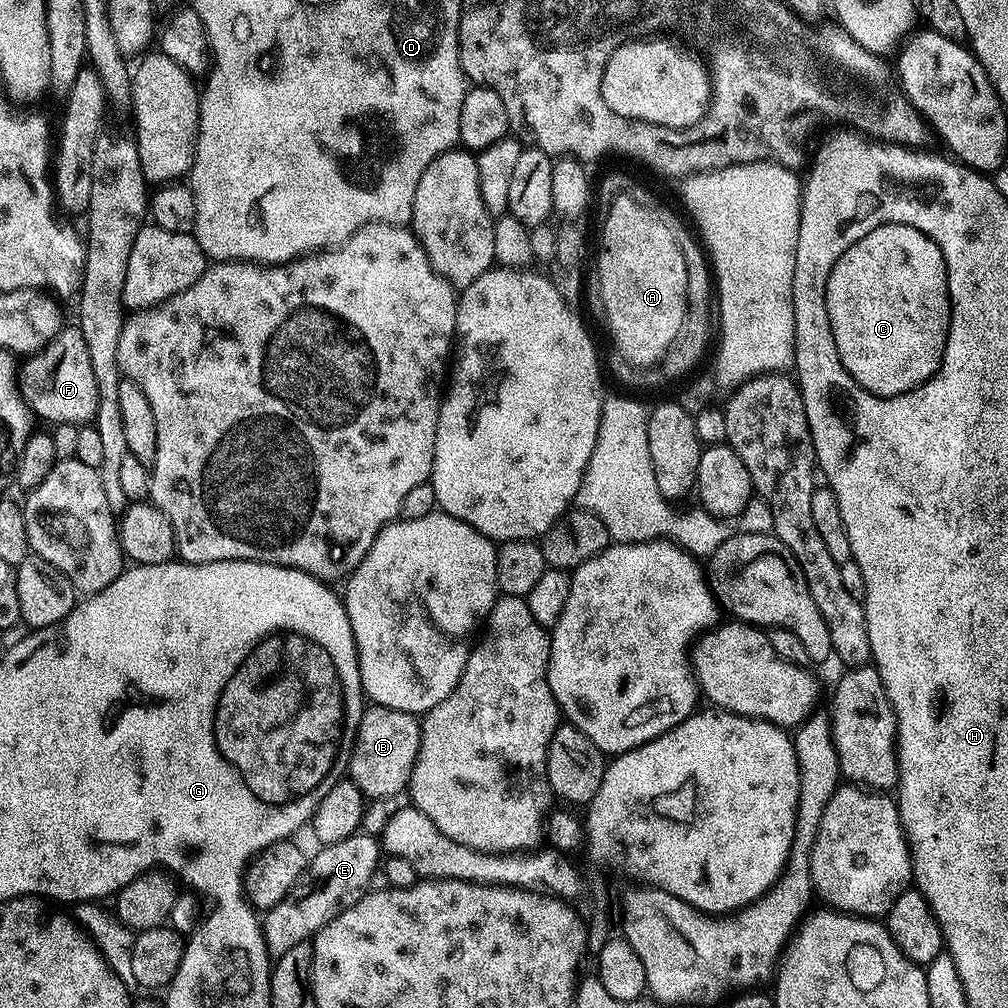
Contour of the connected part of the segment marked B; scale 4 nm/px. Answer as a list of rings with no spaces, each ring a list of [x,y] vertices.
[[[379,706],[365,707],[356,727],[356,740],[348,758],[347,779],[352,780],[365,797],[396,796],[408,786],[409,774],[420,745],[420,720],[411,712],[399,712]]]

